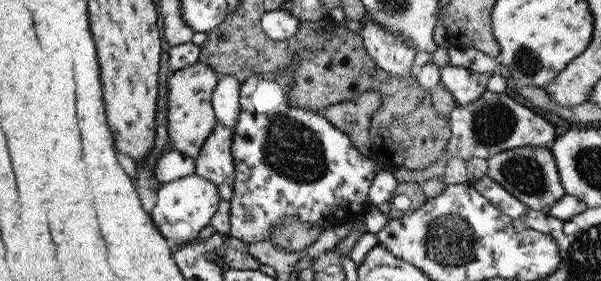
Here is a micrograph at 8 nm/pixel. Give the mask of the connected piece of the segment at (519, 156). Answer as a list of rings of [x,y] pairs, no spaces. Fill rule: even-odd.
[[[514,147],[499,151],[485,159],[486,176],[490,177],[494,183],[504,187],[512,197],[520,203],[548,215],[548,208],[556,200],[564,196],[565,191],[560,185],[559,175],[554,163],[554,158],[550,150],[542,147]]]

